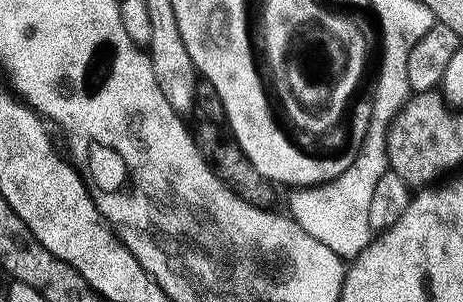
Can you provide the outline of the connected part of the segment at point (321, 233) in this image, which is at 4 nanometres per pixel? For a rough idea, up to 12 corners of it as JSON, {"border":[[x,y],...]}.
{"border":[[373,119],[335,181],[297,189],[288,210],[340,259],[375,238],[371,200],[389,172],[390,124]]}

